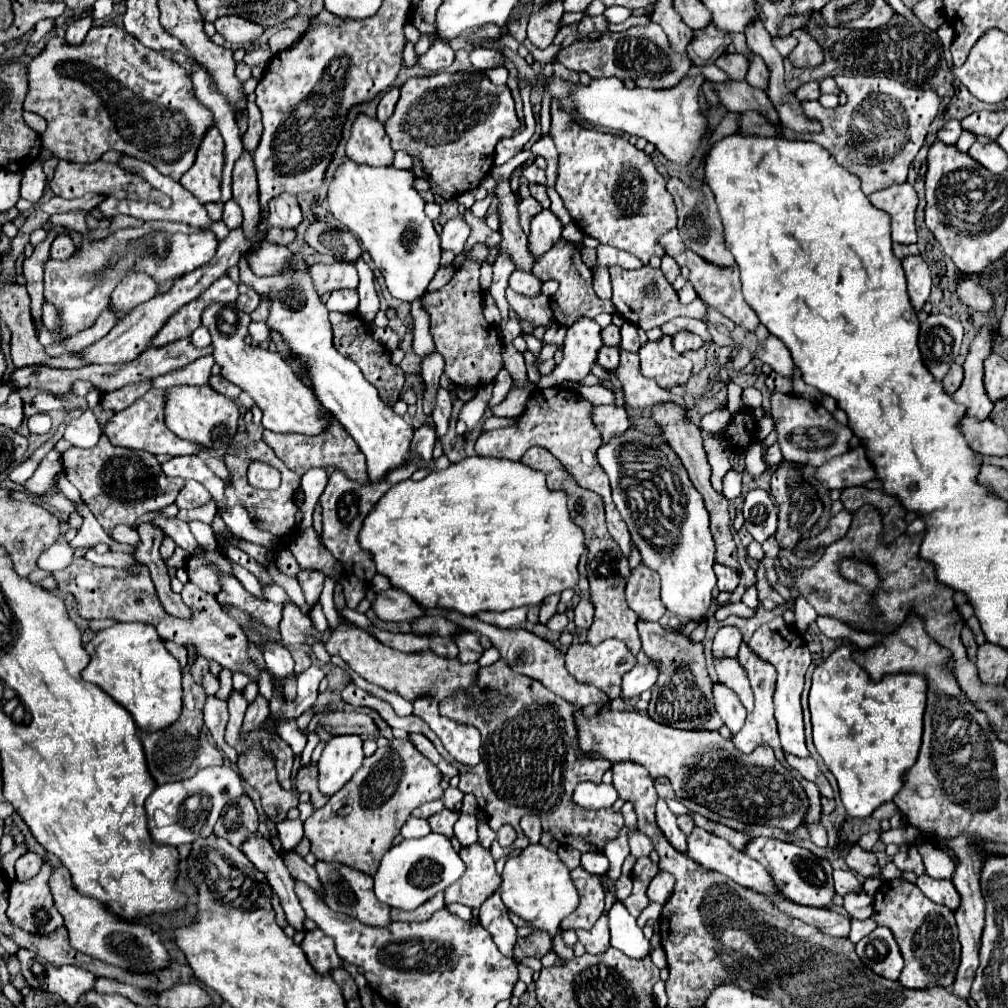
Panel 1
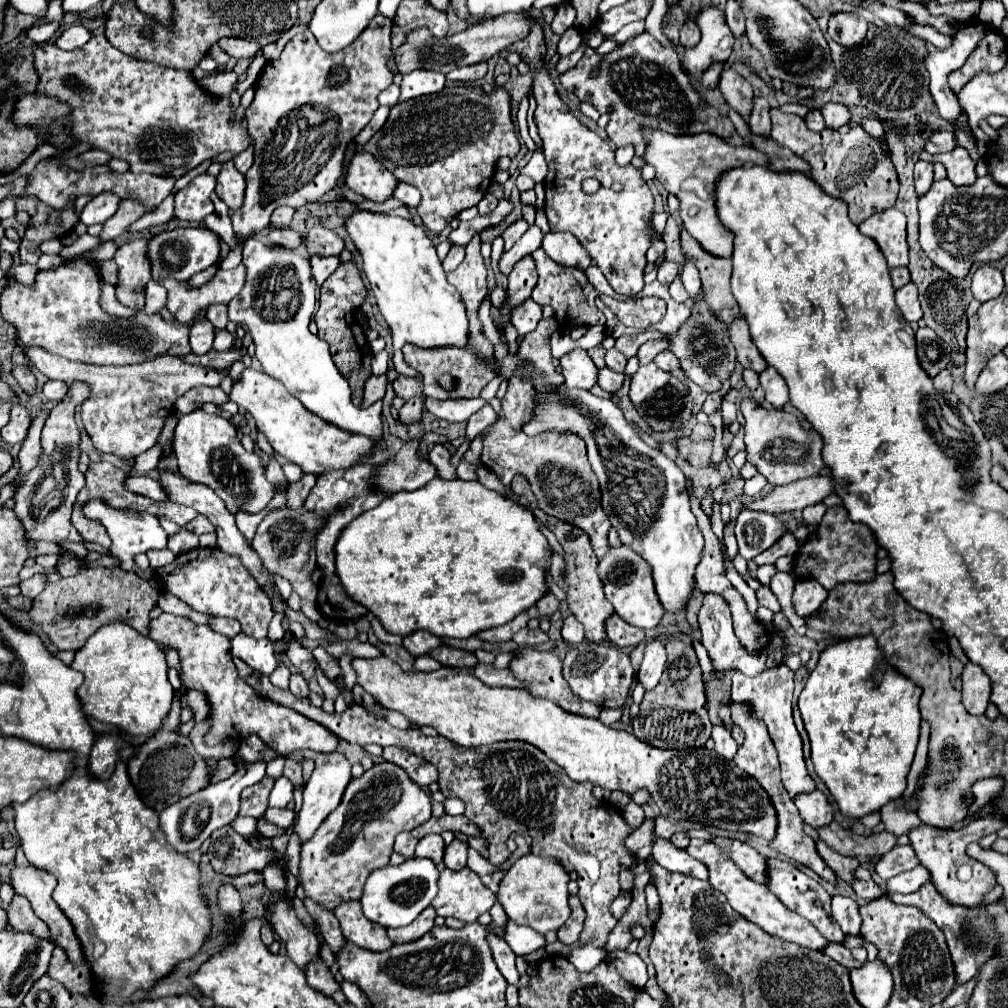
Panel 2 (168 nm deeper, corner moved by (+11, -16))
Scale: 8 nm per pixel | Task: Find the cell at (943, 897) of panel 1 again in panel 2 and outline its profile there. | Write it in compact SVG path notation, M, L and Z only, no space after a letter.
M931 882L923 884L917 892L913 894L887 894L891 900L895 900L897 904L909 904L909 906L917 906L923 914L927 914L945 934L947 944L949 944L949 952L955 964L955 972L957 972L957 982L955 984L963 984L967 980L971 980L973 976L977 976L977 968L983 964L983 960L987 960L995 948L1001 944L1001 936L997 936L993 932L993 926L989 920L985 920L985 902L993 902L1003 894L1001 886L995 886L987 898L977 906L977 908L965 908L965 906L953 906L949 904Z

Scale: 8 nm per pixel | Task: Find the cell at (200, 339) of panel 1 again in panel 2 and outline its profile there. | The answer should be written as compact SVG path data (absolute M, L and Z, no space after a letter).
M201 320L201 322L195 322L191 326L191 336L189 336L189 342L191 342L191 352L197 354L197 356L203 356L211 350L211 344L213 344L213 324L209 320Z

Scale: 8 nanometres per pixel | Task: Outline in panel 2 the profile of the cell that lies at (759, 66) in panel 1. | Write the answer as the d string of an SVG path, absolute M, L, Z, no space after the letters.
M755 96L753 100L753 110L749 116L749 126L753 132L761 134L761 136L769 136L771 130L771 120L769 120L769 102L761 96Z

